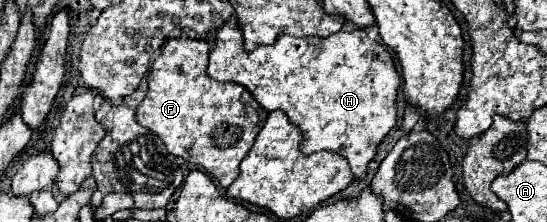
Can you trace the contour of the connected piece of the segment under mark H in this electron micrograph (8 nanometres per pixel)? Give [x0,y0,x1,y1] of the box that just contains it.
[207,25,401,177]

